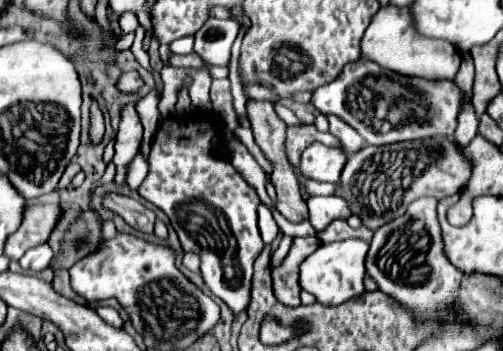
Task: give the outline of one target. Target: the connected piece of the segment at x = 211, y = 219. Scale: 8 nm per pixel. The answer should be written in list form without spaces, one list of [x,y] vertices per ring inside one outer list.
[[[206,113],[186,115],[184,123],[176,117],[164,119],[148,155],[150,171],[138,193],[168,215],[182,249],[200,255],[200,271],[210,291],[234,313],[240,313],[250,303],[254,259],[264,249],[256,213],[260,197],[232,167],[228,157],[212,153],[220,147],[218,131],[222,131],[220,123]]]

